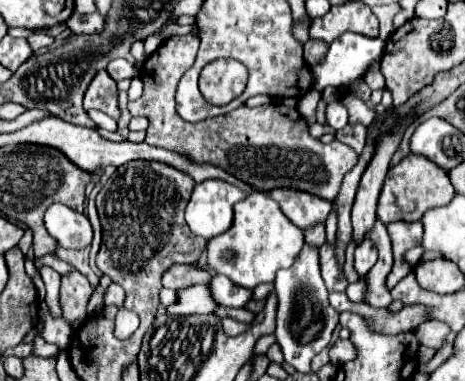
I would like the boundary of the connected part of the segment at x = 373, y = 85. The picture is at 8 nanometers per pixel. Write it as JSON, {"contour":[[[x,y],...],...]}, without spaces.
{"contour":[[[381,71],[369,72],[363,79],[372,91],[385,87],[385,79]]]}

